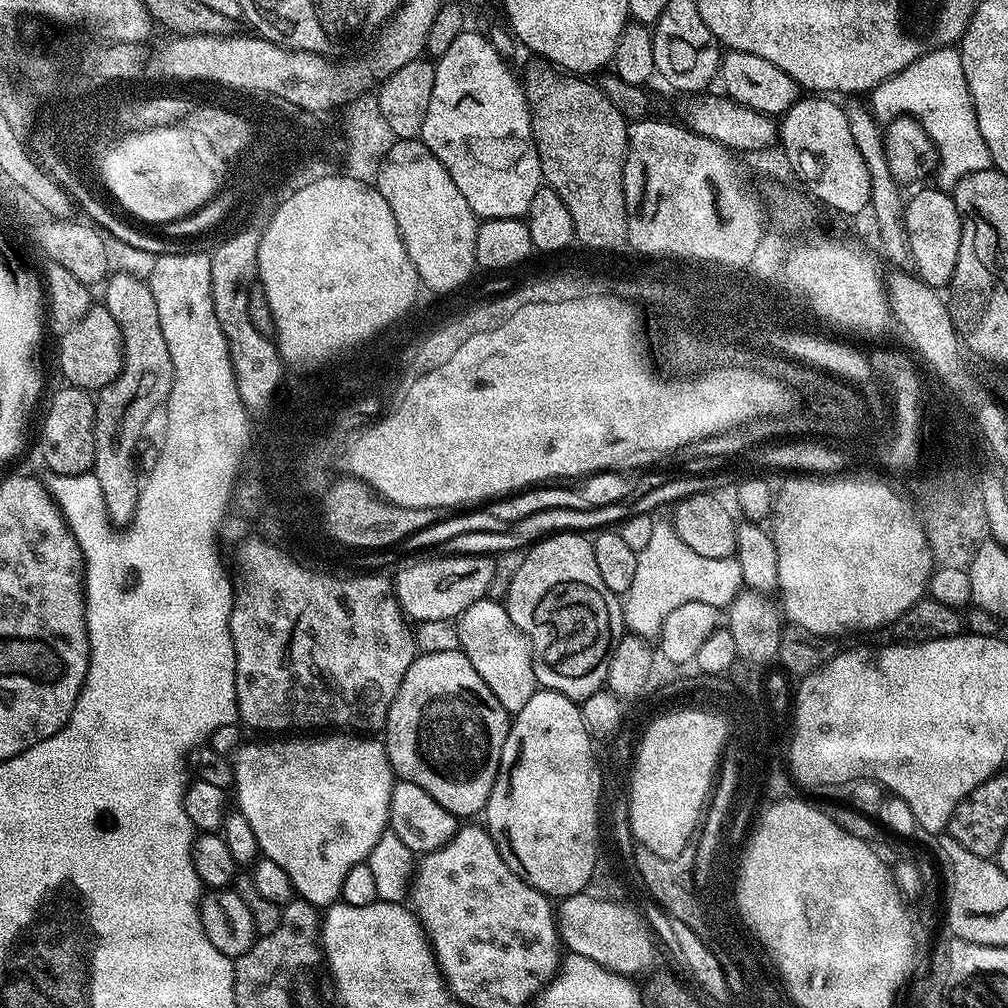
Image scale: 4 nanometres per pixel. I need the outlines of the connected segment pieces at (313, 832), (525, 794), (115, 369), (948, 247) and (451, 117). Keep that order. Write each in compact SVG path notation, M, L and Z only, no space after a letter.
M308 734L305 736L308 736L305 740L268 738L265 739L268 740L265 744L245 743L236 749L234 753L235 807L254 829L254 838L258 838L258 846L263 859L278 862L278 866L282 866L282 870L286 870L292 883L293 893L299 899L316 905L317 909L324 910L340 900L342 881L346 879L346 874L350 874L350 870L354 870L354 866L367 861L370 850L374 850L374 842L378 842L380 835L389 827L388 811L390 810L390 794L394 783L394 773L388 761L388 750L384 747L383 739L369 738L364 734Z
M537 690L530 698L530 702L526 702L526 706L522 706L522 710L518 710L514 713L508 725L508 737L502 746L502 758L498 766L496 781L490 790L490 798L488 799L487 806L484 807L482 816L483 819L488 819L488 821L486 821L486 827L489 834L492 835L493 842L498 846L498 854L502 854L506 866L510 866L512 873L526 881L531 888L536 888L547 897L550 897L553 892L572 892L575 891L576 888L580 888L580 885L585 886L589 869L593 864L593 808L595 808L597 778L596 772L593 772L592 766L597 763L598 760L597 757L592 754L592 747L594 747L594 741L592 737L589 736L588 731L584 729L582 714L580 713L580 704L557 692Z
M93 303L91 310L76 323L73 328L67 329L60 340L60 372L65 376L67 383L73 388L85 390L99 390L105 388L124 369L124 342L118 330L118 322L114 322L114 314L104 307L103 303Z
M939 187L936 188L924 188L912 197L907 197L903 205L902 223L908 240L911 263L916 263L915 275L925 280L931 288L943 289L952 283L954 266L958 262L962 224L951 195Z
M472 30L458 34L450 50L435 61L434 90L419 135L434 158L442 162L446 174L454 178L454 186L462 190L472 213L484 220L527 217L530 202L534 202L534 194L542 186L540 155L532 137L532 115L528 113L524 86L505 62L487 35L479 36Z

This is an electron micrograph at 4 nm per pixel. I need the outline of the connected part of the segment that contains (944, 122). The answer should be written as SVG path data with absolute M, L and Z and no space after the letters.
M945 46L925 52L923 56L910 62L910 66L906 66L906 70L894 74L888 80L882 81L878 87L872 89L870 99L872 99L870 108L873 113L907 114L915 120L919 120L920 125L926 130L926 134L936 143L938 177L940 176L941 180L939 183L945 189L955 188L957 181L966 174L981 172L993 167L990 150L986 146L986 138L982 138L982 130L978 130L978 118L972 105L970 90L966 86L966 74L962 74L962 58L959 47Z

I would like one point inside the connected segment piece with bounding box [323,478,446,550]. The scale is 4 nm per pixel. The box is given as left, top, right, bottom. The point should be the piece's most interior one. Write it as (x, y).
(360, 518)

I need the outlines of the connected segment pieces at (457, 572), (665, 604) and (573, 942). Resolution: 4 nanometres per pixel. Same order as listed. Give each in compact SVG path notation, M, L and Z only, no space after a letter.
M437 555L437 560L420 560L417 564L408 564L394 576L394 595L400 603L400 610L409 621L451 620L455 621L474 602L488 596L488 588L497 579L495 559L492 556L445 556Z
M654 519L654 531L646 547L636 557L638 566L634 583L622 597L624 627L634 636L659 637L662 622L666 622L666 614L671 614L686 602L710 602L710 606L727 609L744 588L742 566L738 566L735 558L706 558L696 554L690 546L686 546L667 519Z
M581 896L559 901L554 917L561 945L571 955L590 958L606 970L632 978L648 961L648 937L652 932L639 911L623 908L622 904L598 902L595 898Z

